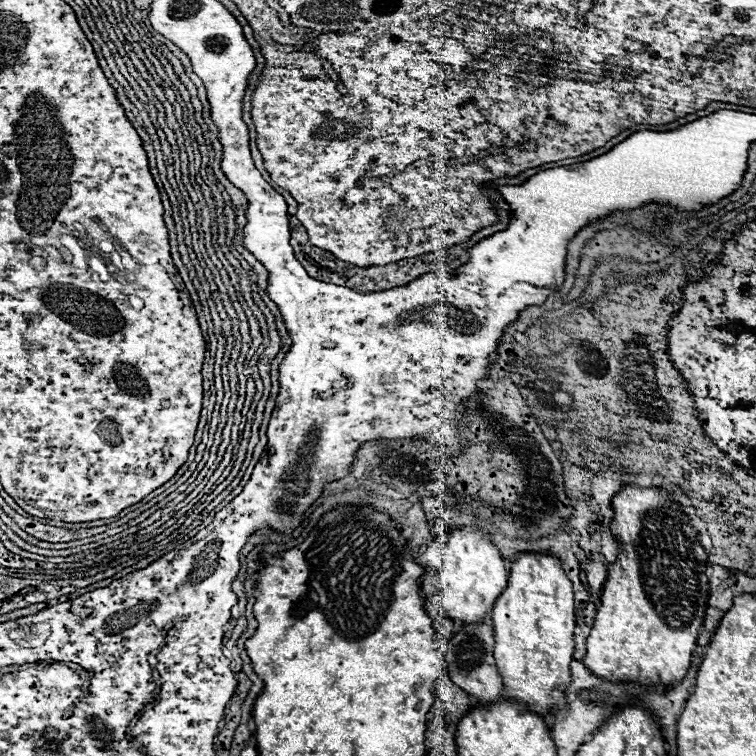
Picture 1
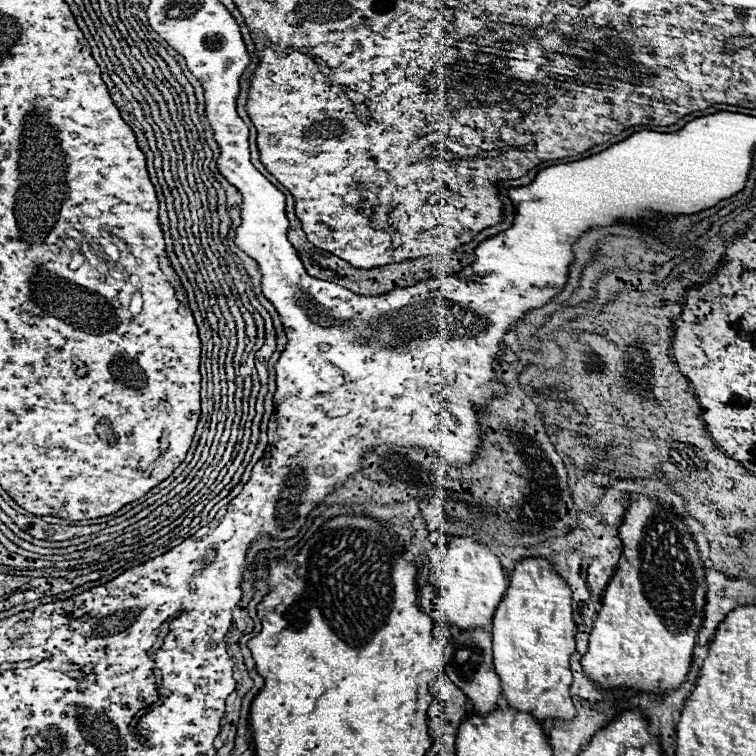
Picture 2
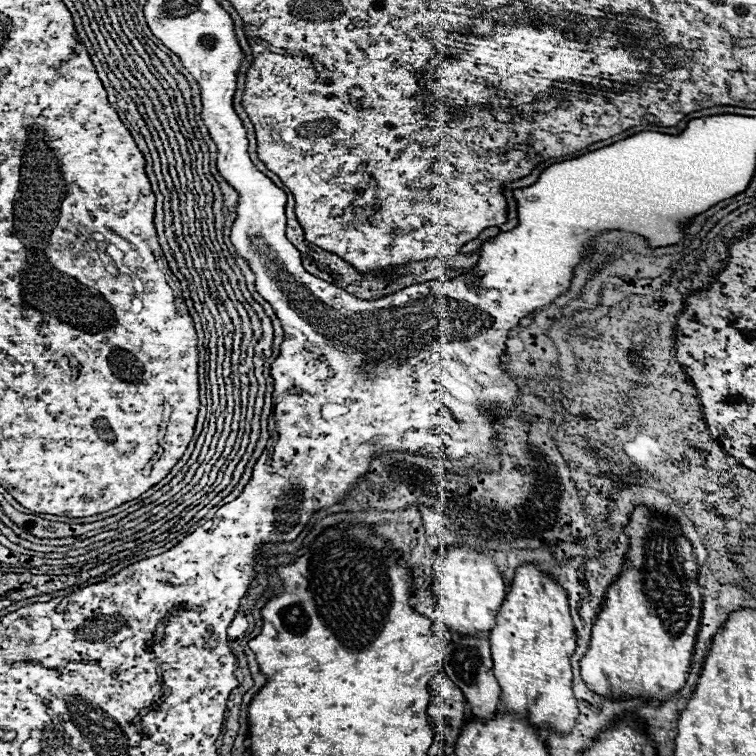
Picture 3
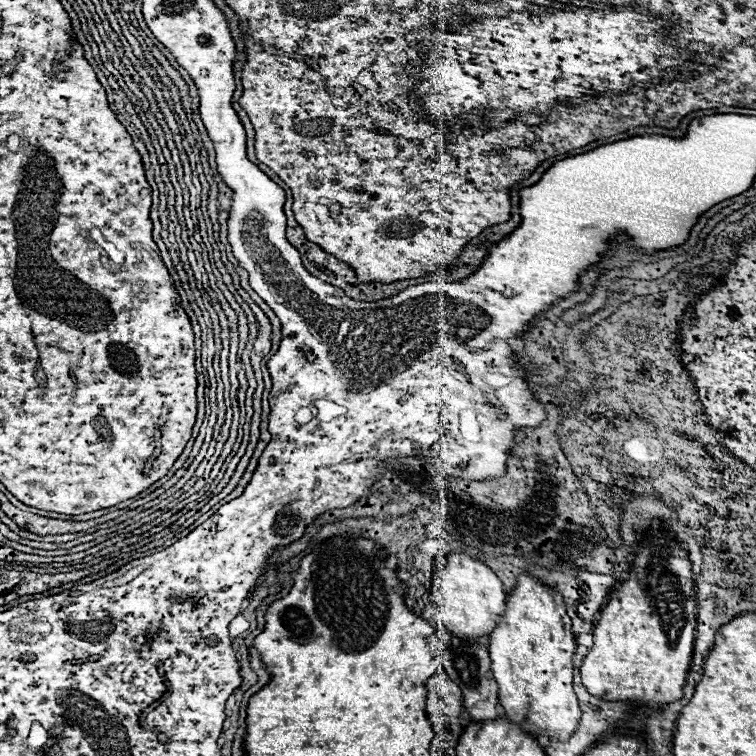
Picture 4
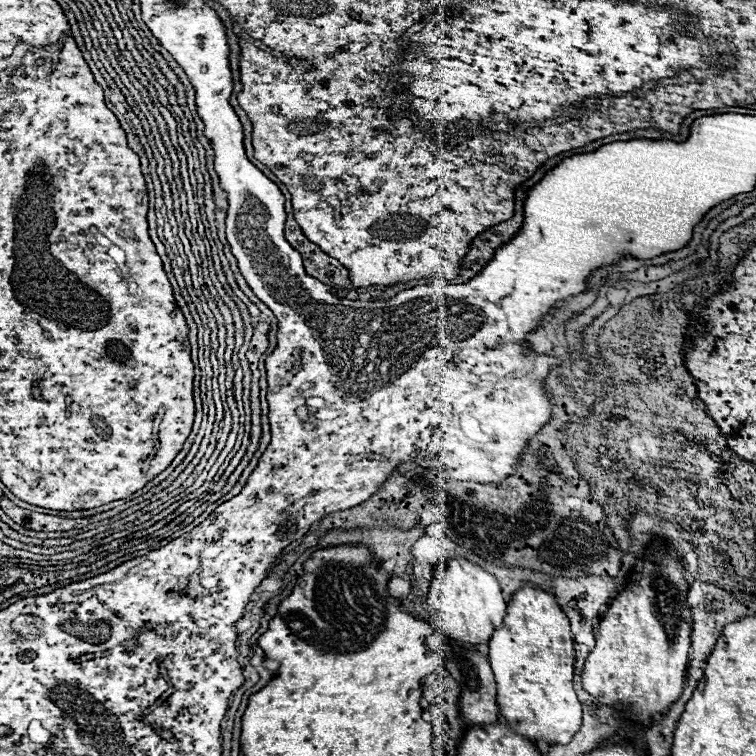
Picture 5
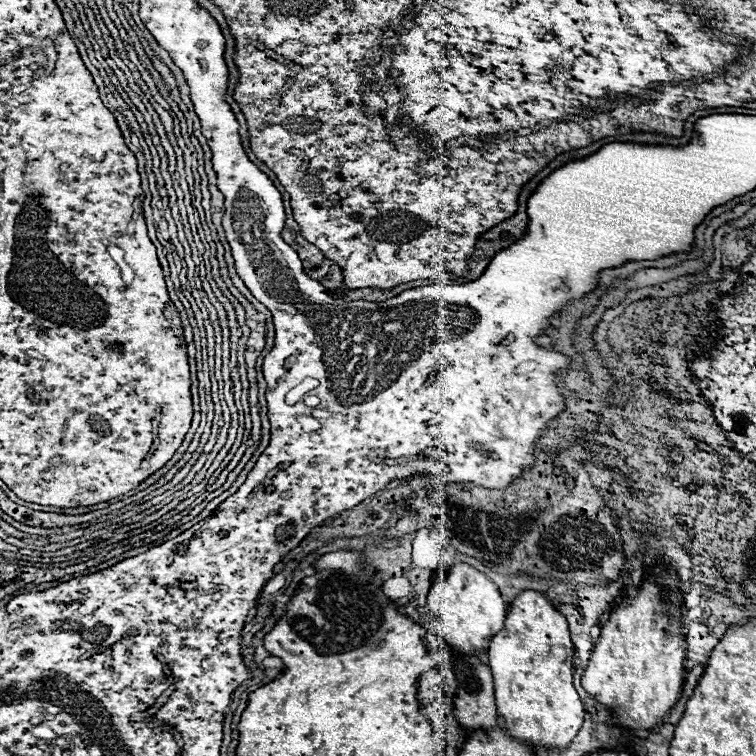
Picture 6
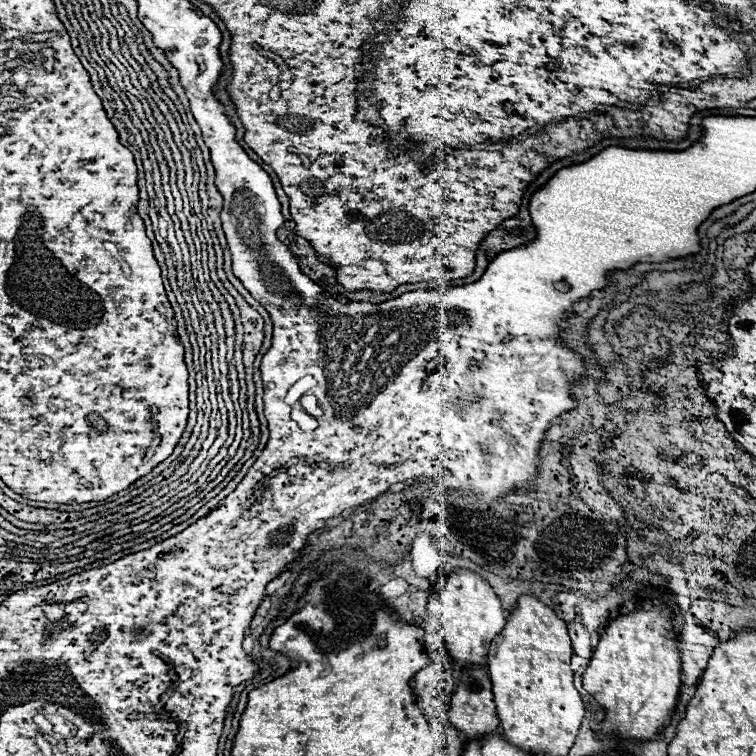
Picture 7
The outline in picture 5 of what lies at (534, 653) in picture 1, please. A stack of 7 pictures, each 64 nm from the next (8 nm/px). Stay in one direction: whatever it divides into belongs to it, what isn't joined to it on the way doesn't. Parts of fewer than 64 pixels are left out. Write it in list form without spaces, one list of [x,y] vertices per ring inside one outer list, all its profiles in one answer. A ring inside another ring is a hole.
[[[524,584],[508,602],[504,624],[490,636],[488,656],[496,676],[496,688],[498,688],[496,700],[508,726],[516,734],[522,734],[530,740],[546,738],[550,744],[568,744],[572,736],[580,730],[582,704],[572,688],[574,638],[570,632],[570,622],[568,616],[558,606],[554,594],[548,594],[546,590],[536,588],[532,584]]]

